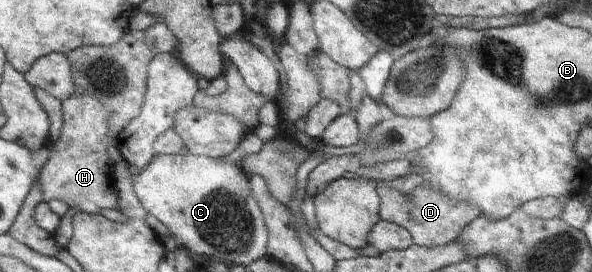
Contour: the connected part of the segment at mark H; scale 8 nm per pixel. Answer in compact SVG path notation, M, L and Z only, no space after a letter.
M73 93L67 99L62 101L63 125L61 127L60 137L54 143L51 143L49 159L41 168L39 183L43 191L43 199L48 202L51 199L59 199L65 205L72 209L79 209L91 215L100 215L103 209L118 209L117 203L117 185L114 178L114 163L109 158L107 150L114 146L117 149L119 139L109 137L109 113L107 109L99 103L97 97L91 95L75 95Z

